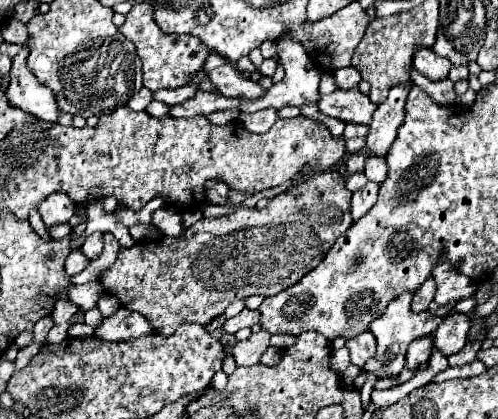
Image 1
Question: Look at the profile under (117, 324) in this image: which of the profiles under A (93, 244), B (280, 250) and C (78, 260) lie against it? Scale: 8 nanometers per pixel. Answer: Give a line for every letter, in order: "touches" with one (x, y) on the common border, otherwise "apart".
A: apart
B: touches (139, 314)
C: apart

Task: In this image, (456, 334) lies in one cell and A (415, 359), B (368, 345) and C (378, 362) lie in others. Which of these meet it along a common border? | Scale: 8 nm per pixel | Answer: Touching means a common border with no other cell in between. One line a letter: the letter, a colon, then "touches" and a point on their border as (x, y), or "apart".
A: touches (433, 342)
B: apart
C: touches (438, 326)

